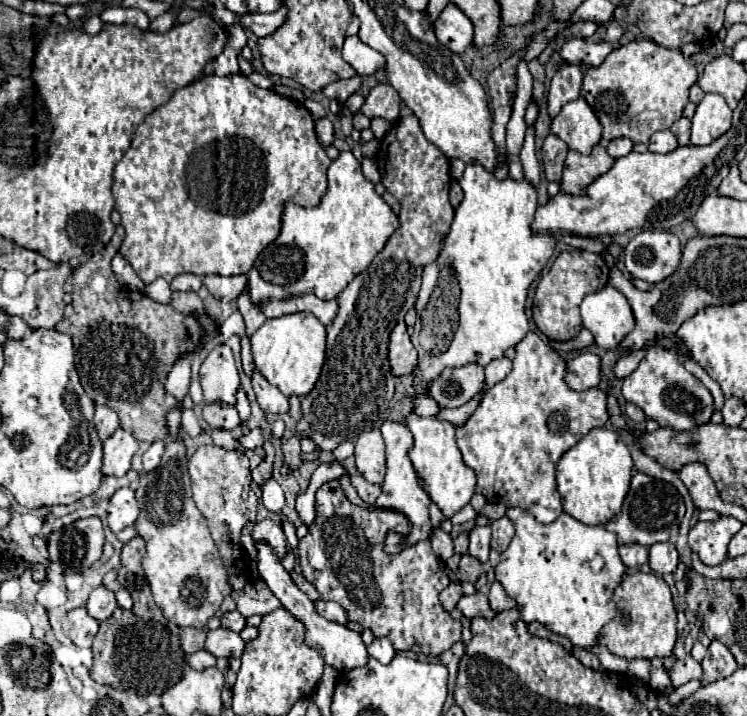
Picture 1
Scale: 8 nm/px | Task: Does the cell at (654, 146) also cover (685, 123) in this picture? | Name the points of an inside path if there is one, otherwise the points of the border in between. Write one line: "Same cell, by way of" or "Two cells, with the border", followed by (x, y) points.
Two cells, with the border (670, 129), (672, 131), (672, 134), (676, 136), (679, 146)

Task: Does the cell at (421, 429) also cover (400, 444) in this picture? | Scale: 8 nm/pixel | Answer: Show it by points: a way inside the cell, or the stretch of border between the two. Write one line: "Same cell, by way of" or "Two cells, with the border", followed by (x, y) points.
Two cells, with the border (401, 422), (412, 433), (413, 444), (410, 450), (408, 450), (408, 456), (416, 469), (419, 481), (421, 481), (423, 487), (426, 487), (432, 502)

